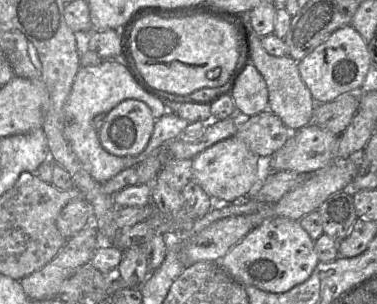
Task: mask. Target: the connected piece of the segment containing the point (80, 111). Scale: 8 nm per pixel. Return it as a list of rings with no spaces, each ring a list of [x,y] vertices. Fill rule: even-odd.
[[[104,59],[103,63],[96,67],[80,67],[64,106],[64,136],[83,168],[101,184],[147,158],[142,156],[142,152],[128,157],[118,157],[108,153],[102,147],[98,131],[93,126],[96,115],[109,113],[119,103],[127,99],[144,102],[151,109],[155,120],[168,113],[165,104],[155,99],[138,84],[127,70],[124,61],[121,64],[118,60],[113,59]]]

